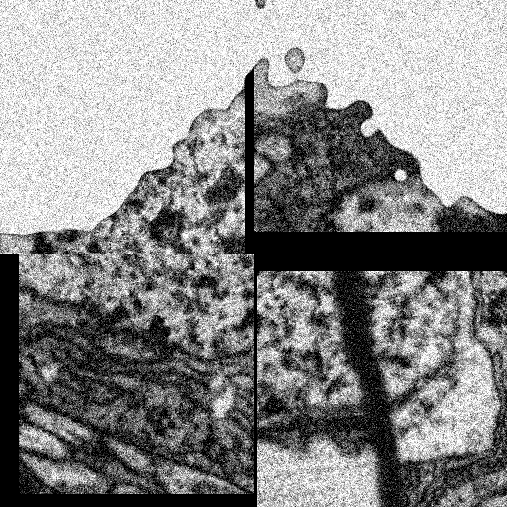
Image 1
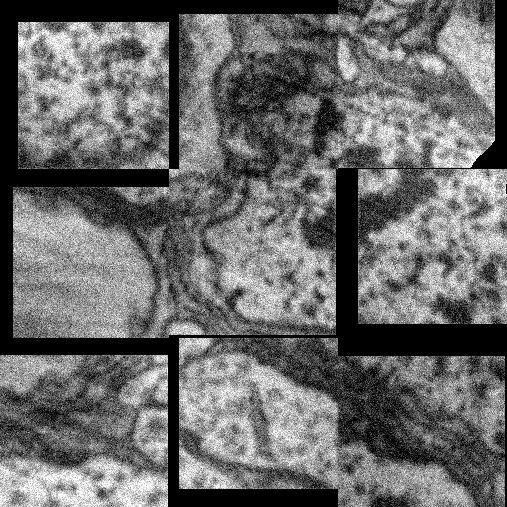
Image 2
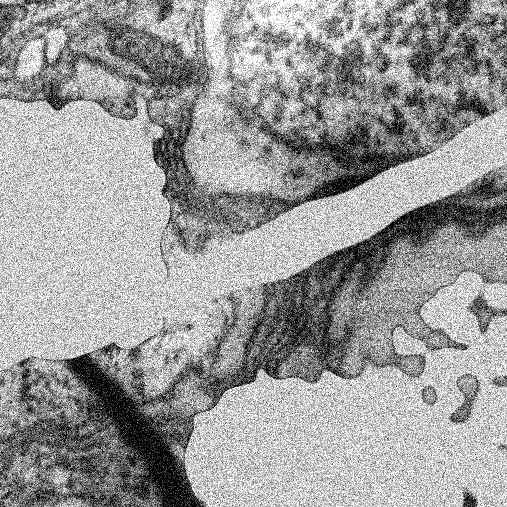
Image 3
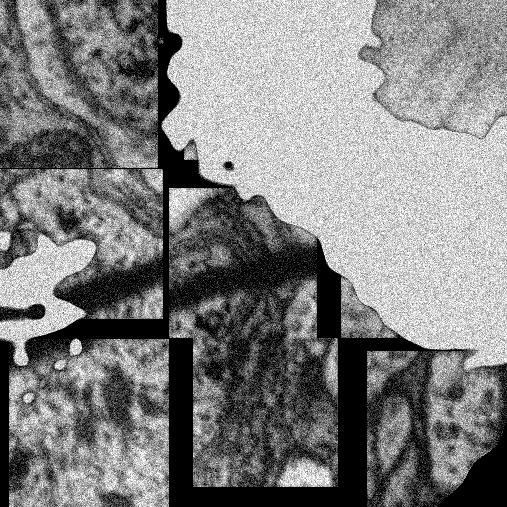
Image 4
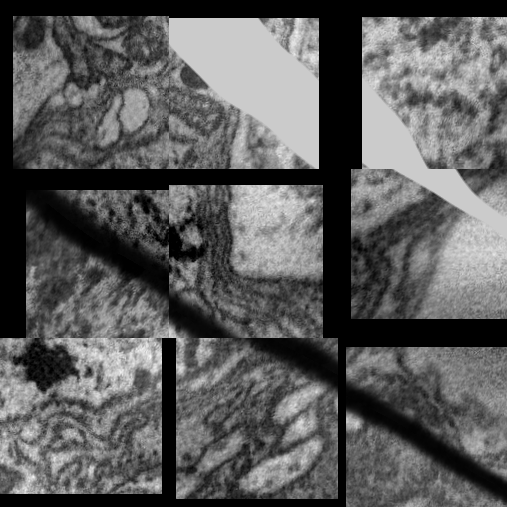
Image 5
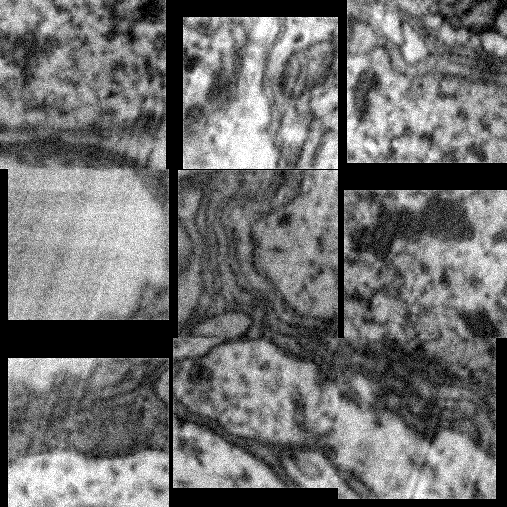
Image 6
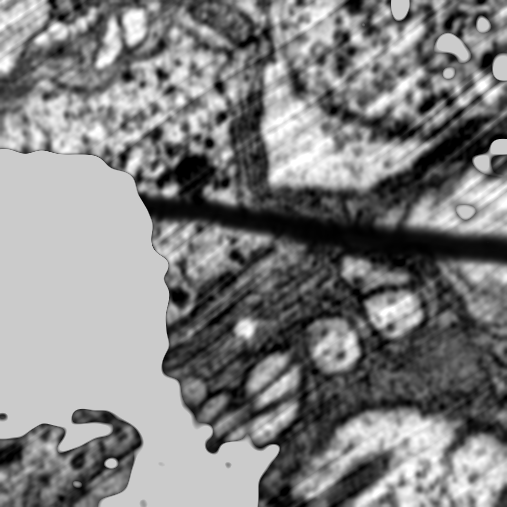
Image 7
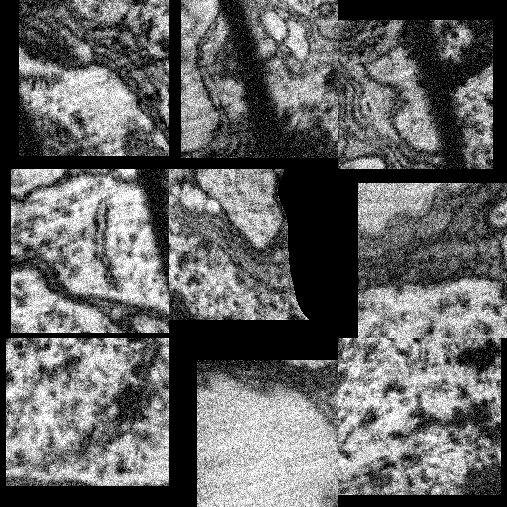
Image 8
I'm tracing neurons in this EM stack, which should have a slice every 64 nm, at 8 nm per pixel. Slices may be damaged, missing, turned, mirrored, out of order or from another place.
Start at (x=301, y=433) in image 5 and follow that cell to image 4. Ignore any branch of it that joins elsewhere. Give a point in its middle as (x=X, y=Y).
(x=394, y=425)

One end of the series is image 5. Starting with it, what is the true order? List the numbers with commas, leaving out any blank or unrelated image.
5, 7, 1, 3, 4, 6, 2, 8

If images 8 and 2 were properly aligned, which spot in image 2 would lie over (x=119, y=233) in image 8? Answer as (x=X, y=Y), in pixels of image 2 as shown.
(x=268, y=406)

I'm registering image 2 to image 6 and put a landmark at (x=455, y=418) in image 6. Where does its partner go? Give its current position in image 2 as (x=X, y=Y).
(x=425, y=460)

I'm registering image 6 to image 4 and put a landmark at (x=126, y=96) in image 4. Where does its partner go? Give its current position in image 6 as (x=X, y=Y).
(x=218, y=70)

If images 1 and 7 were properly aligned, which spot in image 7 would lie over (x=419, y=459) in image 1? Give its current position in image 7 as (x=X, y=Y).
(x=337, y=178)

